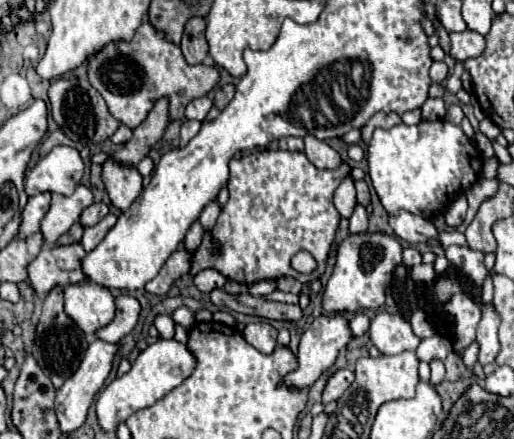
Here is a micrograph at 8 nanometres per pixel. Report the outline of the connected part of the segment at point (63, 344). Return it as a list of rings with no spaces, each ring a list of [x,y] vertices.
[[[56,285],[46,299],[42,301],[38,323],[36,323],[36,335],[34,335],[34,357],[40,365],[40,369],[52,379],[54,387],[58,389],[80,365],[86,349],[88,349],[88,335],[64,313],[64,303],[62,303],[62,285]]]

